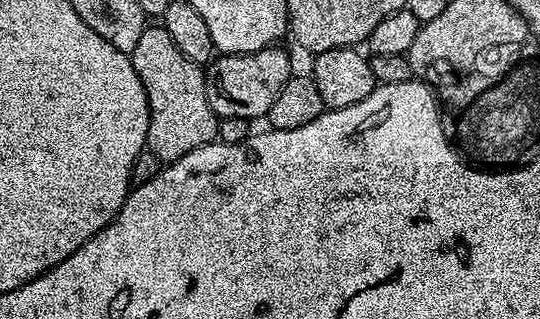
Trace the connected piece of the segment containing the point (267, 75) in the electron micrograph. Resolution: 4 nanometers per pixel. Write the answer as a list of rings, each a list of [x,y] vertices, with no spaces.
[[[272,45],[257,53],[249,53],[248,55],[220,54],[211,60],[205,74],[209,105],[215,110],[216,116],[241,117],[252,121],[262,120],[266,116],[267,110],[273,105],[273,101],[277,101],[277,93],[281,93],[281,89],[285,89],[285,85],[290,81],[293,74],[291,59],[281,48],[282,46]]]

